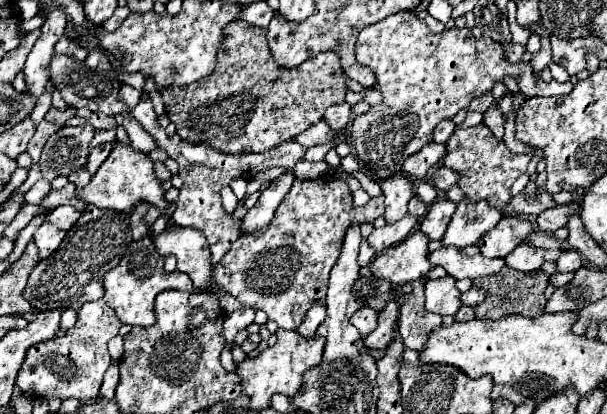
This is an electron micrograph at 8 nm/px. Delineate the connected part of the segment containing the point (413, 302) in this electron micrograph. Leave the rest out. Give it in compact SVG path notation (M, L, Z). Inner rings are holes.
M412 281L410 285L402 287L400 293L406 295L398 323L400 335L408 349L420 351L430 333L442 325L442 317L424 311L424 281Z

